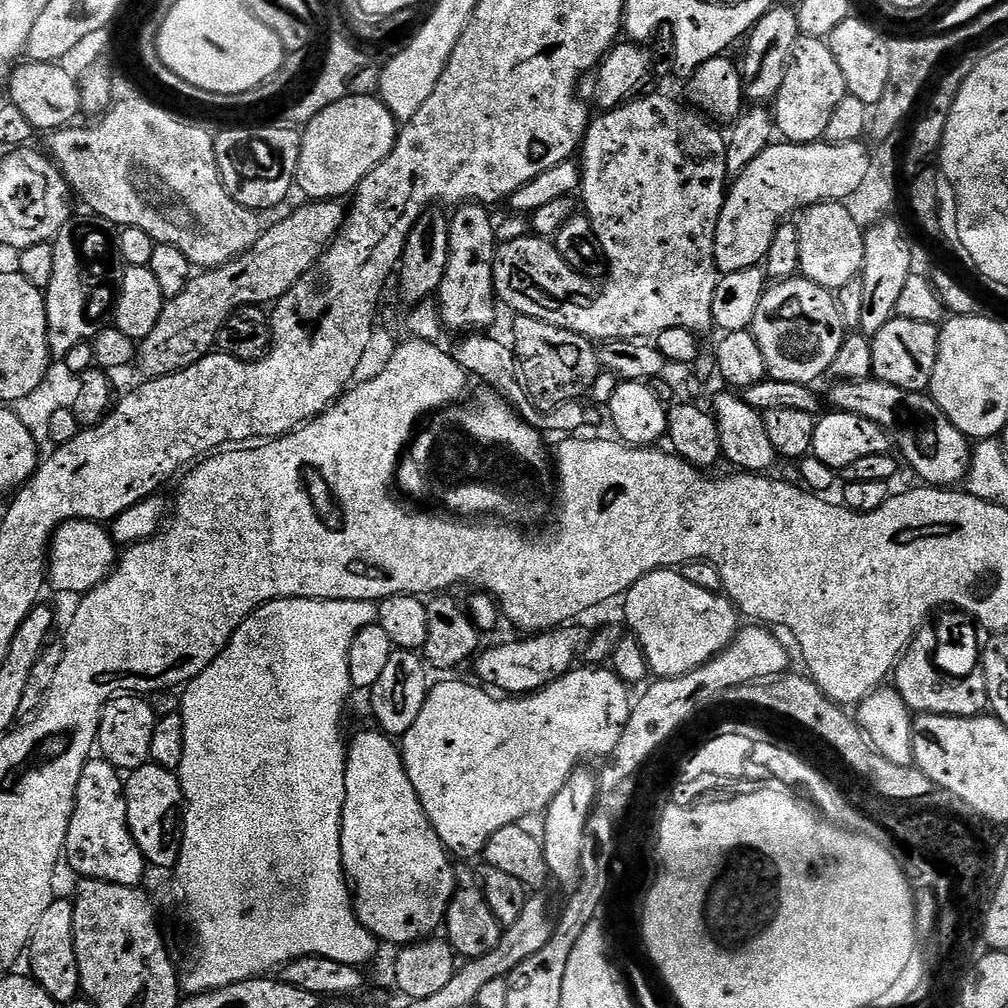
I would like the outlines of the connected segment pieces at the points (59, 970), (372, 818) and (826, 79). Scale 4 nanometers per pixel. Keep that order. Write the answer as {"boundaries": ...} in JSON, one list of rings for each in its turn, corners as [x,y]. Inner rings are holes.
{"boundaries":[[[[53,899],[50,910],[38,918],[38,926],[34,926],[32,941],[26,949],[26,964],[30,969],[30,975],[50,998],[58,1006],[67,1006],[81,995],[80,971],[78,970],[78,958],[76,957],[76,943],[74,942],[74,910],[73,901]]],[[[379,731],[360,732],[353,738],[352,744],[346,748],[346,802],[342,810],[342,834],[340,835],[340,845],[342,846],[342,862],[344,863],[344,875],[347,876],[349,885],[354,893],[354,907],[356,918],[361,926],[375,934],[377,940],[385,945],[396,944],[403,946],[414,944],[417,940],[422,940],[433,935],[435,928],[439,929],[444,922],[444,915],[448,913],[448,907],[452,901],[452,896],[456,892],[458,883],[457,873],[452,873],[453,861],[450,859],[450,853],[444,844],[438,838],[434,826],[426,818],[422,810],[422,802],[414,790],[414,782],[410,782],[410,774],[406,774],[404,757],[397,741],[393,737]]],[[[813,36],[800,38],[785,72],[785,81],[774,99],[777,133],[789,144],[817,143],[823,137],[838,102],[847,95],[846,78],[842,78],[842,69],[838,62],[834,62],[834,54],[827,42]]]]}

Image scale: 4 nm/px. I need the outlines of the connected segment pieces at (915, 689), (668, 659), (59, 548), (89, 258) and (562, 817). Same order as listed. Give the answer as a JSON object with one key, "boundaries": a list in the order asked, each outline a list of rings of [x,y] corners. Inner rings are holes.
{"boundaries":[[[[925,626],[917,632],[916,637],[908,643],[904,655],[894,669],[894,687],[902,694],[902,702],[906,702],[913,714],[921,716],[982,716],[989,711],[988,687],[983,671],[977,670],[962,678],[947,676],[936,668],[933,656],[936,652],[936,633],[931,627]]],[[[676,570],[646,574],[626,593],[626,628],[636,637],[651,675],[684,676],[724,651],[738,631],[738,609],[727,596],[686,582]]],[[[71,520],[52,535],[46,580],[56,592],[83,594],[107,580],[117,563],[118,545],[103,523],[94,520]]],[[[95,214],[85,217],[85,220],[70,219],[54,239],[54,278],[50,278],[44,301],[48,315],[48,348],[56,358],[64,357],[74,346],[95,337],[98,328],[88,321],[88,295],[100,284],[100,272],[96,268],[112,268],[121,263],[117,241],[108,237],[108,220]]],[[[581,766],[576,769],[575,772],[570,774],[570,778],[566,778],[566,782],[562,786],[562,790],[558,790],[558,794],[554,794],[554,798],[548,803],[548,807],[544,809],[542,813],[542,819],[544,819],[544,832],[542,831],[542,843],[544,846],[544,853],[546,854],[546,866],[548,867],[549,877],[553,881],[557,880],[562,887],[568,888],[567,890],[575,889],[576,885],[580,883],[580,871],[582,870],[582,842],[586,838],[586,826],[588,825],[588,819],[591,818],[594,809],[597,807],[598,801],[596,801],[596,796],[598,797],[598,776],[594,771],[591,772],[591,767]]]]}

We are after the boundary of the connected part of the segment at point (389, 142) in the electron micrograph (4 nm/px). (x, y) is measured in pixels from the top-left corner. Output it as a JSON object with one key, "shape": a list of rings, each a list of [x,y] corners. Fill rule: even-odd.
{"shape":[[[375,95],[348,97],[334,102],[302,128],[295,187],[299,191],[301,188],[308,195],[305,197],[312,202],[336,202],[344,198],[340,196],[351,197],[362,178],[366,178],[366,174],[370,174],[374,166],[382,163],[390,150],[394,150],[396,140],[400,137],[400,129],[396,115]]]}

